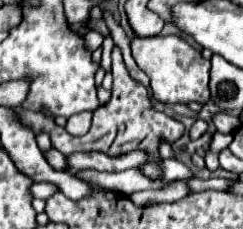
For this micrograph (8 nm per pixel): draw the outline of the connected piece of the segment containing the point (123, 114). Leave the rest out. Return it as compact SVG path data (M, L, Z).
M114 46L112 50L112 74L114 74L114 84L112 84L112 96L108 100L108 104L100 106L96 112L94 112L94 118L92 118L92 128L86 136L82 138L76 138L76 136L70 136L64 128L60 128L54 118L46 118L44 114L38 114L38 112L28 112L28 110L22 110L22 108L16 108L16 112L22 116L22 120L26 124L30 124L35 135L38 132L48 132L50 138L52 138L52 146L56 150L60 150L62 154L72 154L72 152L104 152L108 156L122 156L122 154L128 154L132 150L142 150L148 154L148 160L138 166L140 172L144 176L148 176L150 180L162 180L162 168L160 168L160 162L162 162L162 156L160 156L160 142L168 142L168 144L174 144L182 134L184 134L184 124L180 120L174 120L172 116L164 114L164 112L158 112L152 108L150 104L150 98L148 98L148 92L146 92L146 86L142 86L140 82L136 82L128 70L126 70L126 64L122 60L122 52L118 46Z

